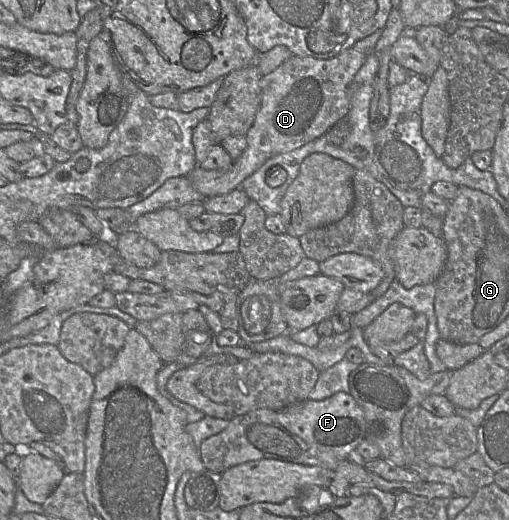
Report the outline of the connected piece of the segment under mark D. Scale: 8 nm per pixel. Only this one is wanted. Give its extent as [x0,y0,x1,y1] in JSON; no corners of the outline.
[187,48,366,198]

